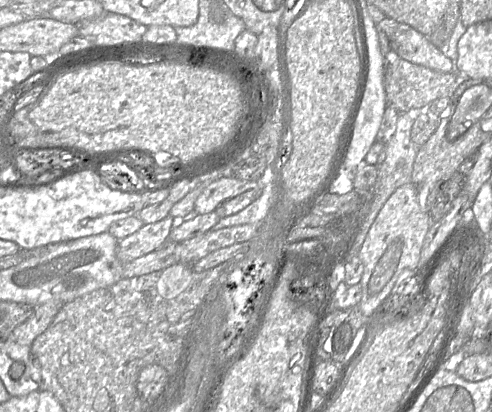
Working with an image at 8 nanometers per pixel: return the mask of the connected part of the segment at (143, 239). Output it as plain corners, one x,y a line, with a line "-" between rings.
169,215
163,220
144,224
138,231
118,241
116,256
125,264
162,247
169,239
174,219

